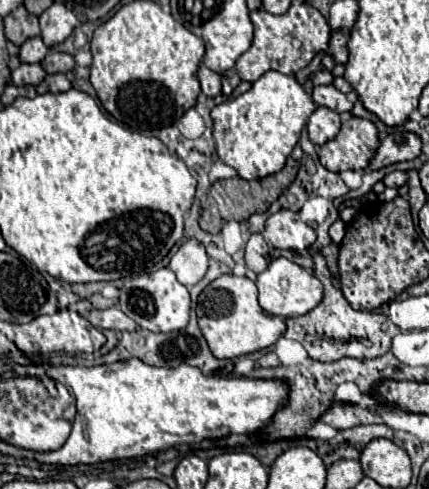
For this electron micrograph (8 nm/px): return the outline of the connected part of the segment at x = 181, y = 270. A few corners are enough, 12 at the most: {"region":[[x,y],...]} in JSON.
{"region":[[187,239],[169,267],[185,287],[205,277],[207,253]]}

